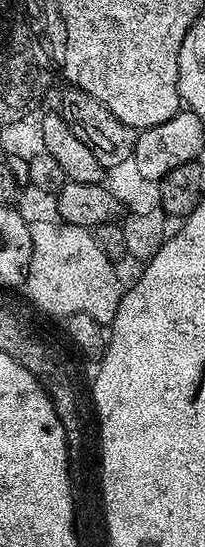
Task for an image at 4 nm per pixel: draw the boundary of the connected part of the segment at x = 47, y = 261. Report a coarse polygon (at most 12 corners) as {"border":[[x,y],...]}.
{"border":[[31,223],[27,295],[109,325],[125,287],[88,228]]}

